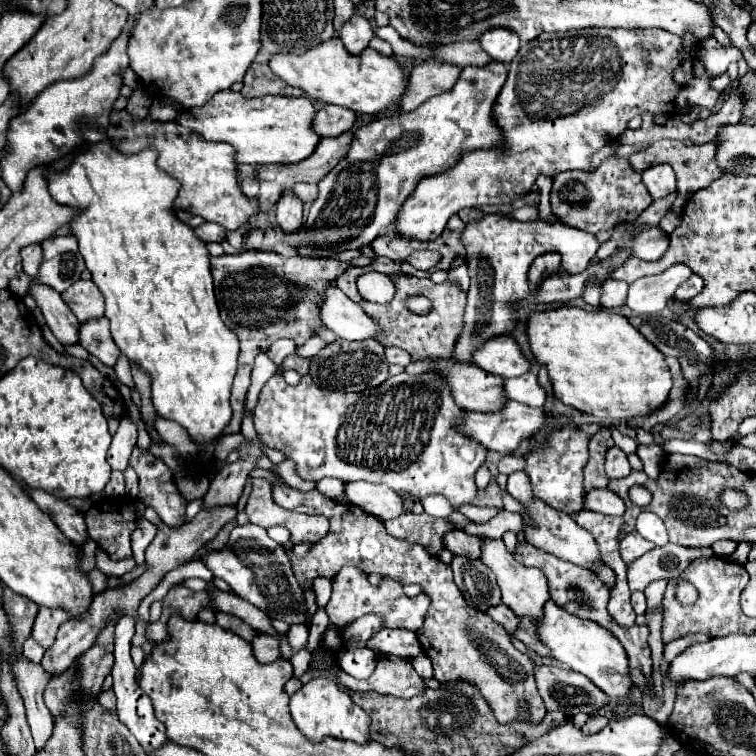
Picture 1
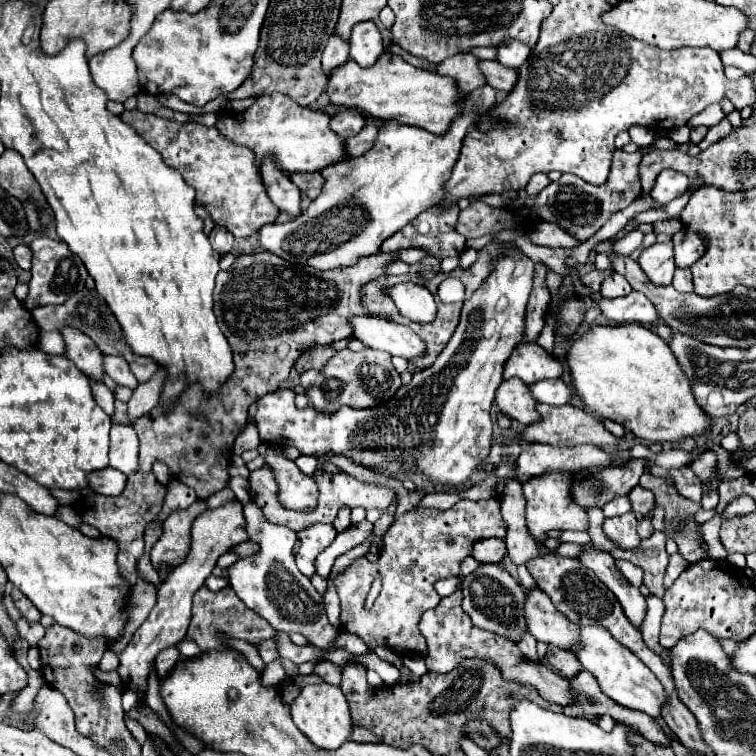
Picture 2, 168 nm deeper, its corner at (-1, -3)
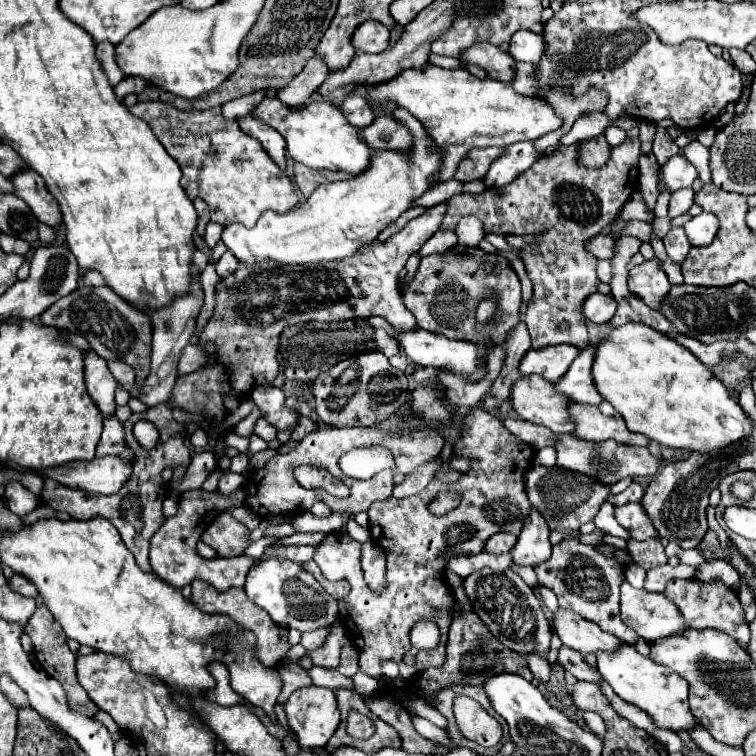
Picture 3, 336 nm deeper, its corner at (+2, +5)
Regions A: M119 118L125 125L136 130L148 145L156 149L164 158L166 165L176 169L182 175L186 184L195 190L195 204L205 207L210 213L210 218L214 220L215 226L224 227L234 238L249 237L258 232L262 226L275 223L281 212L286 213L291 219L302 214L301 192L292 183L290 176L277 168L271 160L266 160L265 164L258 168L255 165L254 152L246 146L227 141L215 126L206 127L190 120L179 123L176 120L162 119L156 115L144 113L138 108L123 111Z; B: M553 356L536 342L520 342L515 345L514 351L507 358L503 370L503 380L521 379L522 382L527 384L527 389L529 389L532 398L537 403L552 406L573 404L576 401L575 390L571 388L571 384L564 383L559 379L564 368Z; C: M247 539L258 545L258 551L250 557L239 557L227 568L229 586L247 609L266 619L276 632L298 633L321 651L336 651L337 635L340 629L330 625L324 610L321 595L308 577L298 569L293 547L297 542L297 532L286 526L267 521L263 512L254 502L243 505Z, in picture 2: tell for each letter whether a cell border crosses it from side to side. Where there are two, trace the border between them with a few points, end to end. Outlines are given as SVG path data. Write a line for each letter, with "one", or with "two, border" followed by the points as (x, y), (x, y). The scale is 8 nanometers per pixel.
A: two, border (260, 168), (259, 172), (267, 196), (281, 211)
B: two, border (558, 378), (544, 378), (527, 384)
C: one

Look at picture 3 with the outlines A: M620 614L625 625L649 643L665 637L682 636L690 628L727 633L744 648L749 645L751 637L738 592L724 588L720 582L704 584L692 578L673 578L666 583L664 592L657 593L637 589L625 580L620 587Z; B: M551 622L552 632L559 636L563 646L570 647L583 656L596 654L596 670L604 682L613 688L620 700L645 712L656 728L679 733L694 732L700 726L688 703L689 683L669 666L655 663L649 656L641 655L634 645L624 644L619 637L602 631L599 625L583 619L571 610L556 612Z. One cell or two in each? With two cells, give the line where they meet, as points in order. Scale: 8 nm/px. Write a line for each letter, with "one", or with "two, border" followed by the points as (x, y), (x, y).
A: two, border (664, 591), (664, 594), (690, 627)
B: two, border (624, 644), (616, 651), (597, 651), (595, 653)

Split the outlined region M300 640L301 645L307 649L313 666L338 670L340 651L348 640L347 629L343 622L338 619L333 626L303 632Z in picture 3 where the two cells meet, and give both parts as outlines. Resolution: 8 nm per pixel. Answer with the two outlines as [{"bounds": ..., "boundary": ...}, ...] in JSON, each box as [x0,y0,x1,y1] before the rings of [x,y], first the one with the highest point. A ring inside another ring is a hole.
[{"bounds":[307,619,348,670],"boundary":[[[338,619],[333,626],[330,626],[330,631],[331,634],[325,645],[316,651],[309,651],[307,654],[312,659],[313,666],[338,670],[340,667],[340,651],[343,644],[348,640],[347,629],[345,624]]]},{"bounds":[300,627,330,652],"boundary":[[[323,627],[316,631],[303,632],[300,643],[307,649],[307,652],[316,651],[316,649],[320,649],[320,647],[325,645],[330,634],[330,627]]]}]

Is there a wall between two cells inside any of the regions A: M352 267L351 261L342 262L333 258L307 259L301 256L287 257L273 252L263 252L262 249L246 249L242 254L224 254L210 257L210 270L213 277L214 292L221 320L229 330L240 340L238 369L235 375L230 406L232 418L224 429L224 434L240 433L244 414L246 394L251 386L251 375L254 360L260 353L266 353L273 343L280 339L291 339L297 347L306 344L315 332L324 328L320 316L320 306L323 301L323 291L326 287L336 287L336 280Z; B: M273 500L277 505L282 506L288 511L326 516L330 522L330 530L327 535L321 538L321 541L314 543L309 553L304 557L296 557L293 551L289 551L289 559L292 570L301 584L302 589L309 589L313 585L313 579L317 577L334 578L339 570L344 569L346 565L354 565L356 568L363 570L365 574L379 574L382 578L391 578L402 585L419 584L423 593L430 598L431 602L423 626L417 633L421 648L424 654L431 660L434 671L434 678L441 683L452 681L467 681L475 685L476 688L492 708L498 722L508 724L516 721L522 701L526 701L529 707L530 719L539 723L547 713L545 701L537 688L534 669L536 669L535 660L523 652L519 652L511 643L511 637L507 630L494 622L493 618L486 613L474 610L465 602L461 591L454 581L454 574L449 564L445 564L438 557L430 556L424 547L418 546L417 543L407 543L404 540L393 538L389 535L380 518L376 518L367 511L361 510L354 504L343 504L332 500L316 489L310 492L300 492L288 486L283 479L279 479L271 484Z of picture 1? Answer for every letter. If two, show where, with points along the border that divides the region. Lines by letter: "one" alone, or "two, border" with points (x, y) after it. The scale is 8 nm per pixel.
A: one
B: one

